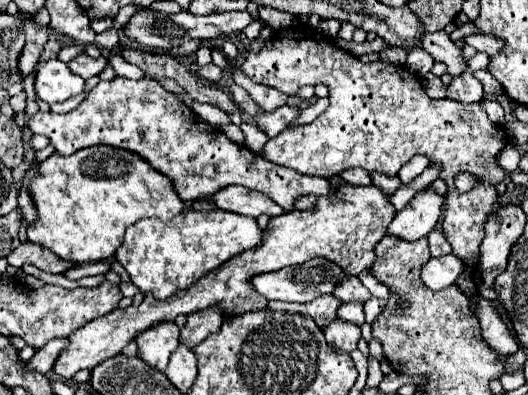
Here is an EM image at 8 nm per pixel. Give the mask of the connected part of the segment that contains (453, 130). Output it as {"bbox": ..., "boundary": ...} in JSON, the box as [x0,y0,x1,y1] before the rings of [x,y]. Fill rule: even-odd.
{"bbox":[242,24,508,268],"boundary":[[[294,24],[286,30],[280,30],[262,52],[258,54],[248,52],[242,70],[250,80],[278,88],[280,92],[286,92],[288,96],[294,96],[292,88],[298,88],[304,84],[322,82],[330,86],[330,94],[328,94],[330,106],[312,124],[288,126],[276,138],[268,140],[268,144],[264,146],[266,160],[278,166],[286,166],[296,172],[308,174],[308,176],[332,178],[332,176],[340,176],[344,170],[350,170],[350,168],[364,168],[368,172],[396,176],[402,164],[406,164],[414,156],[418,154],[428,156],[430,164],[440,168],[438,176],[448,186],[442,232],[446,240],[450,242],[454,256],[458,256],[464,264],[470,264],[472,268],[478,266],[478,252],[480,252],[482,236],[486,236],[484,232],[486,216],[502,208],[498,192],[496,192],[496,184],[504,180],[506,170],[498,164],[498,152],[502,152],[502,148],[508,142],[506,132],[500,126],[490,122],[480,102],[464,104],[464,102],[456,102],[450,98],[440,98],[440,100],[428,98],[422,88],[420,78],[414,76],[414,72],[410,72],[404,64],[388,64],[382,60],[364,64],[350,52],[338,48],[332,40],[322,36],[318,30],[312,30],[308,24]],[[462,114],[468,114],[470,120],[464,122]],[[458,172],[472,172],[478,178],[476,186],[468,194],[458,194],[458,190],[454,188],[454,176]]]}

